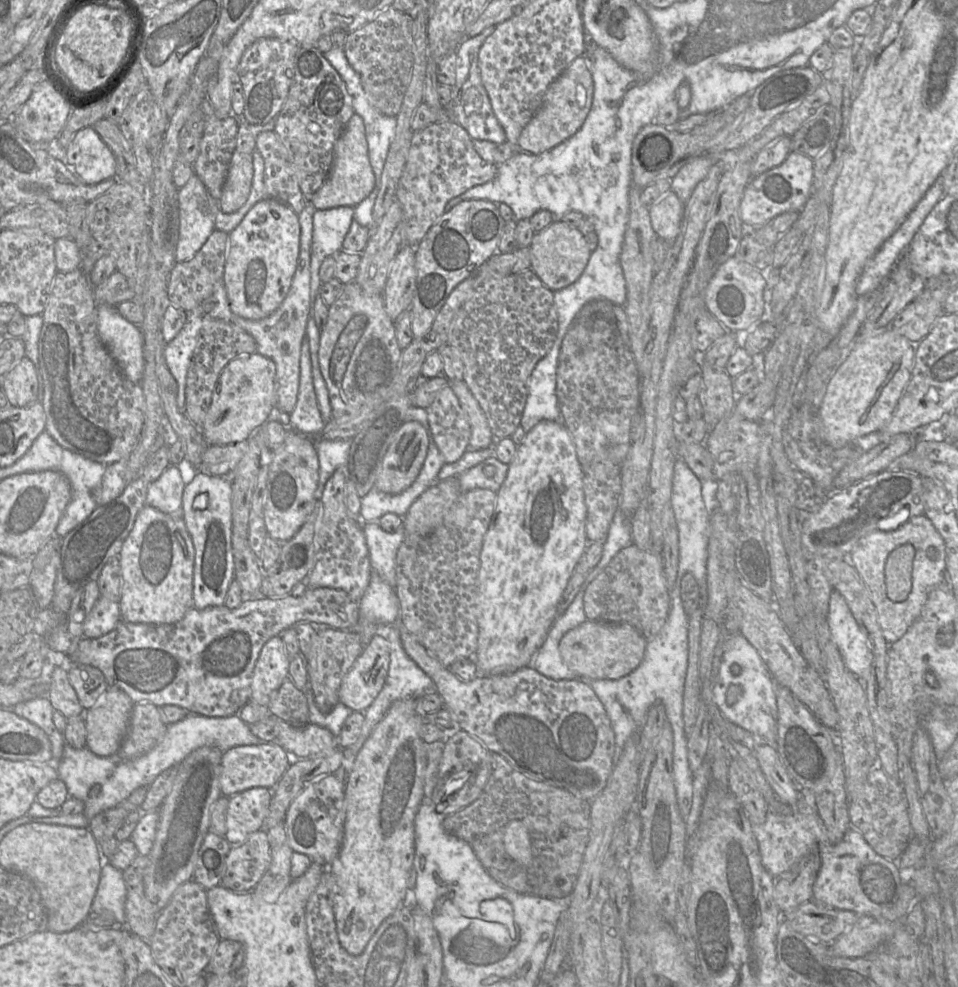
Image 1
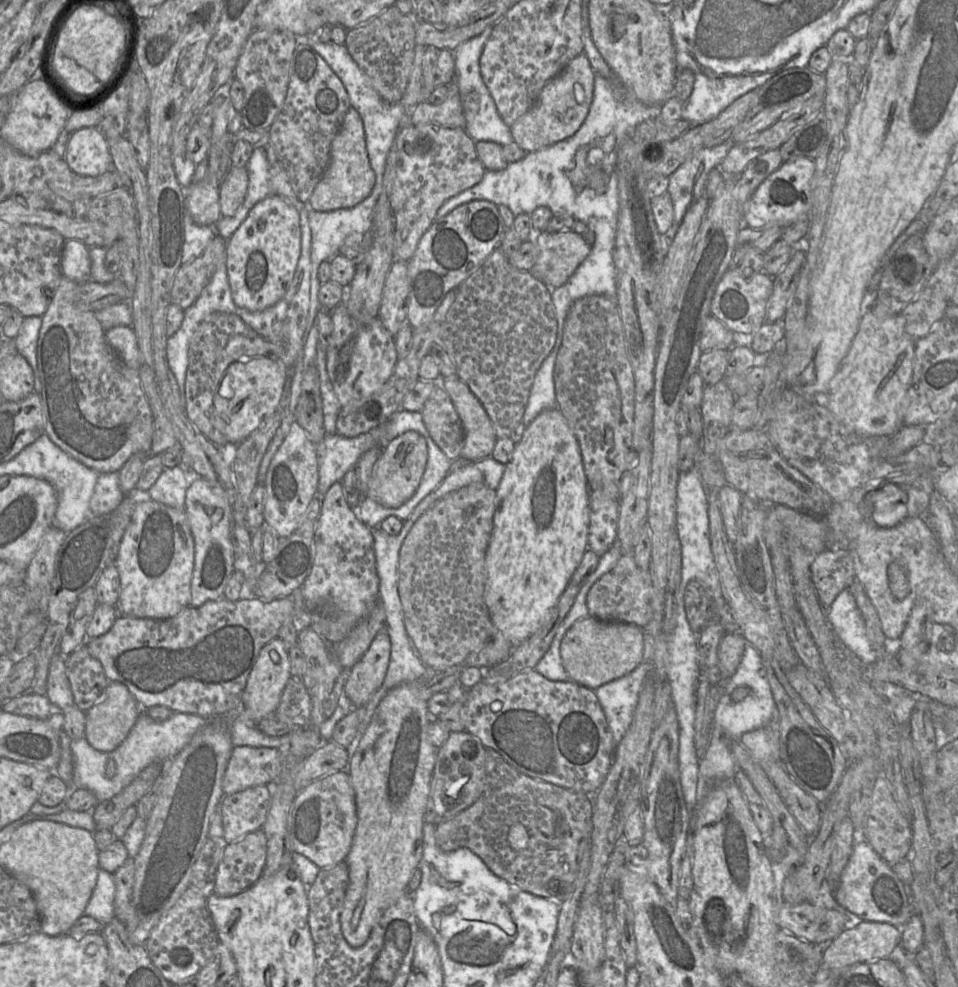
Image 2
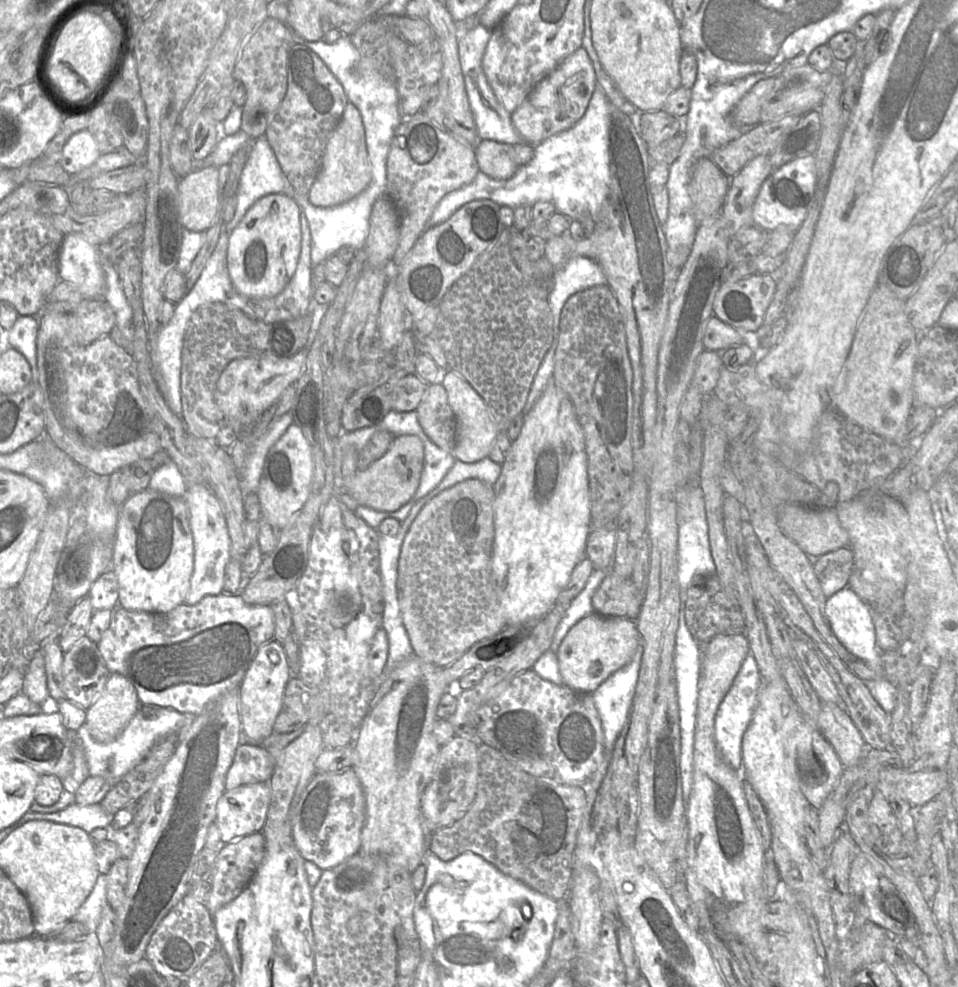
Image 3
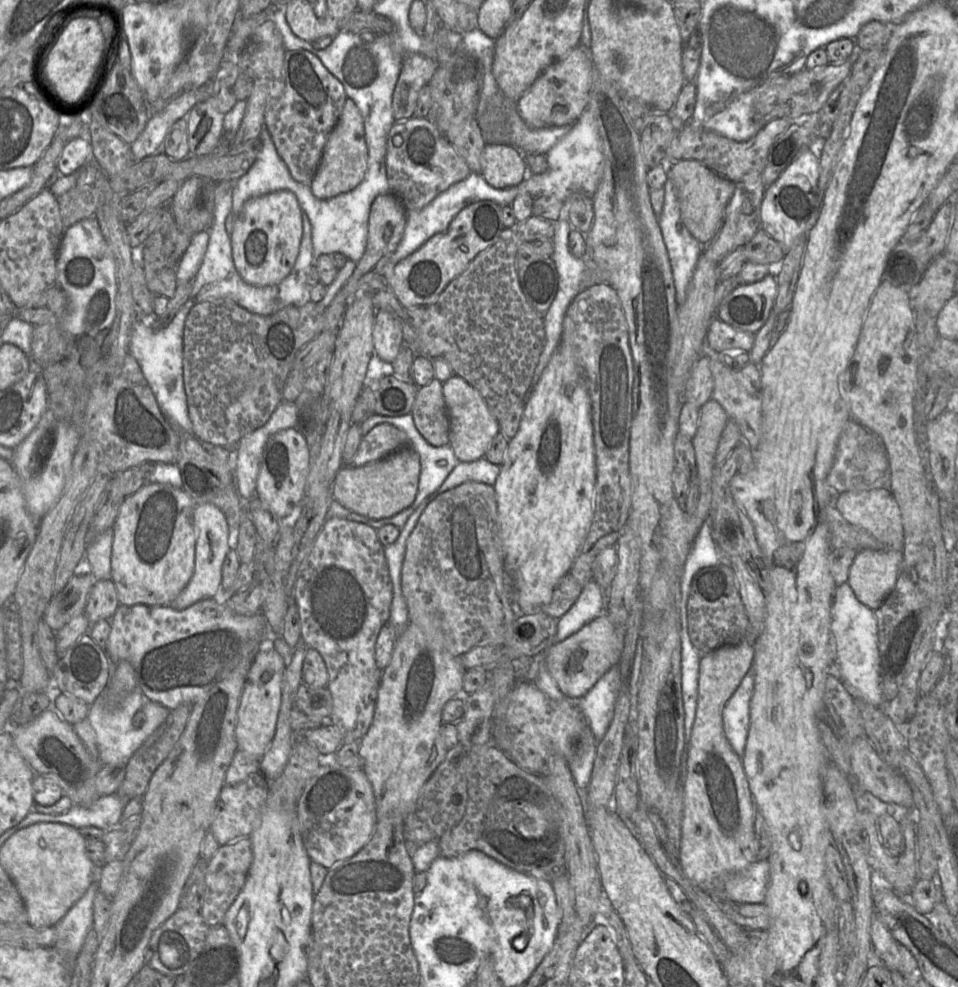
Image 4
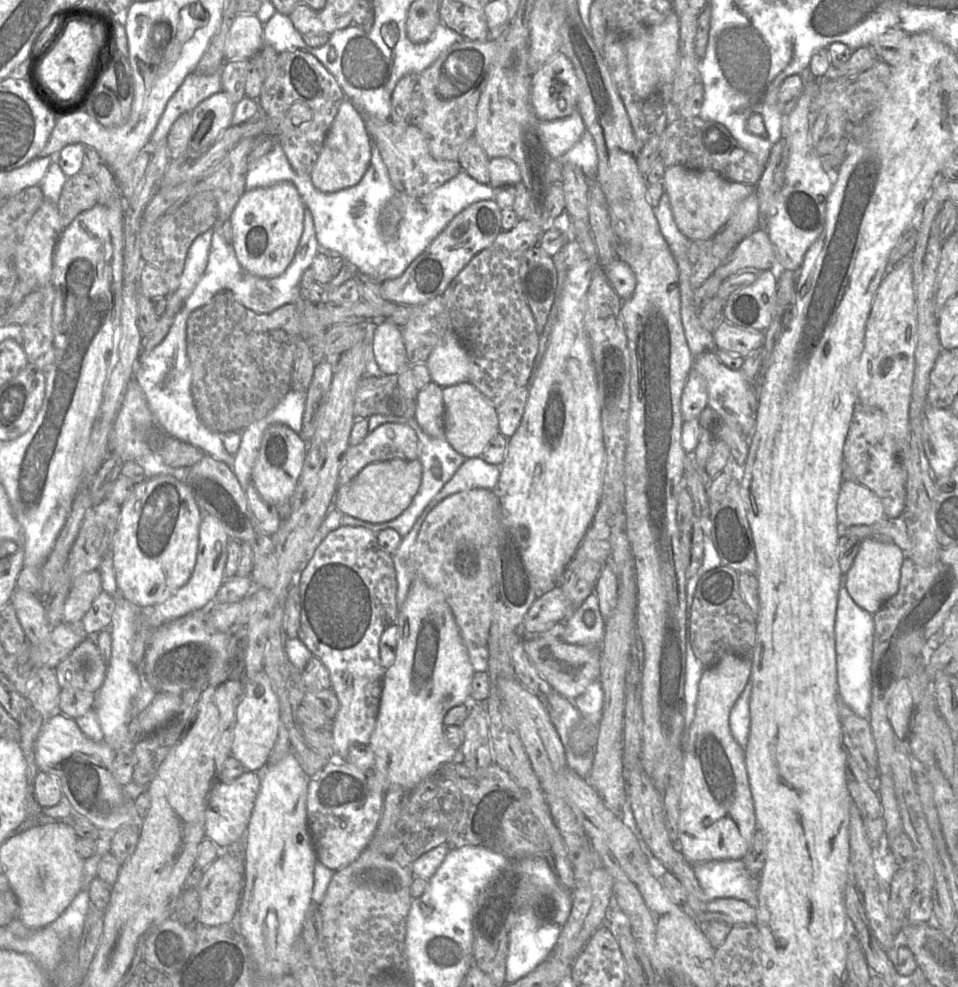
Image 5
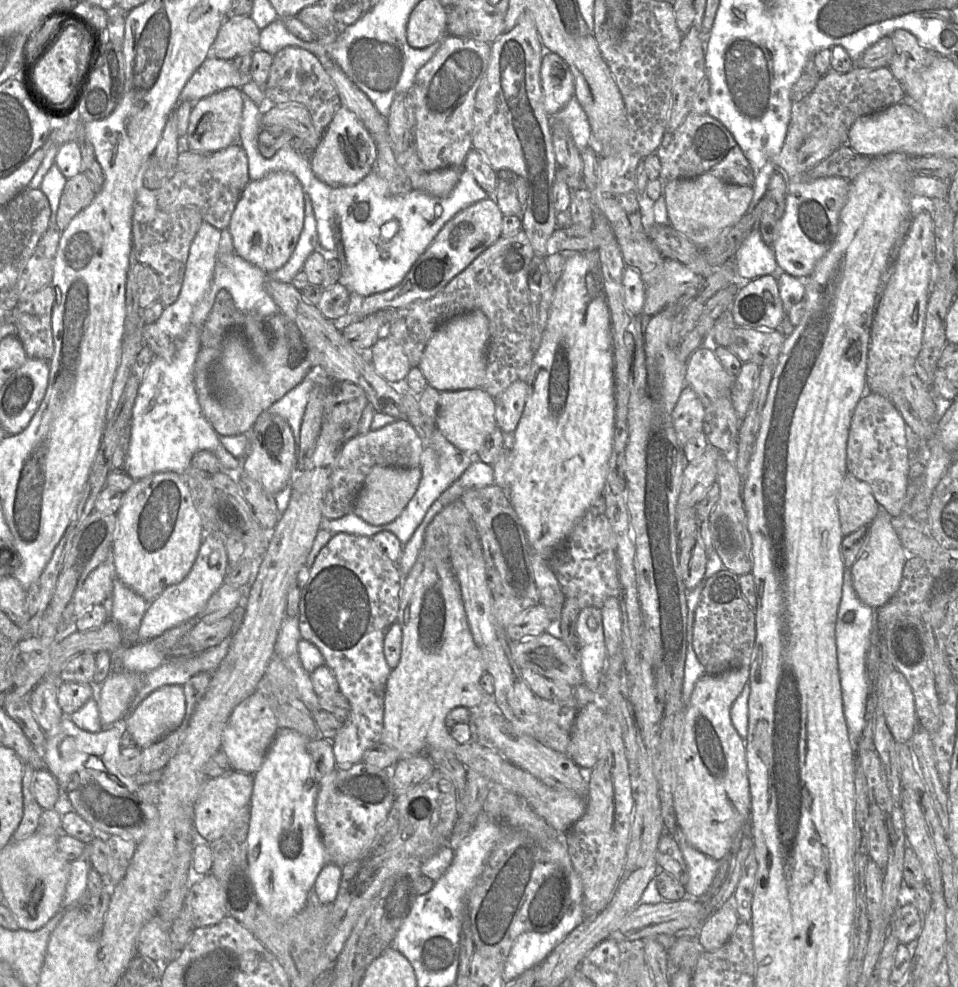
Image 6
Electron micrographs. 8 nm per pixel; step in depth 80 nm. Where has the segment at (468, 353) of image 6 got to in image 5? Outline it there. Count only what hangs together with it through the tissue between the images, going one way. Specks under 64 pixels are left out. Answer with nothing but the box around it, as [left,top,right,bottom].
[426,334,470,387]

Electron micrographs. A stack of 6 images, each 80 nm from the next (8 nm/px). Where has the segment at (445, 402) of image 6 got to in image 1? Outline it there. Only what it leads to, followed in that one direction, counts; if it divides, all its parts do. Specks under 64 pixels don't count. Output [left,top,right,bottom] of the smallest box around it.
[449,380,496,451]

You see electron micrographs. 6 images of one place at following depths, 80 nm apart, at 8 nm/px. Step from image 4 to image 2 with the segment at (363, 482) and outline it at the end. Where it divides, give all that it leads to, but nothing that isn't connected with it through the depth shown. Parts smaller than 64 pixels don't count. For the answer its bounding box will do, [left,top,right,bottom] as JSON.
[365,430,427,508]

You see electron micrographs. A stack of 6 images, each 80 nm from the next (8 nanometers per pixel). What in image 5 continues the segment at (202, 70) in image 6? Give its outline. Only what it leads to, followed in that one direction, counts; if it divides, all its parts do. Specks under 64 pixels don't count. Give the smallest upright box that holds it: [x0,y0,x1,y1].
[142,69,222,154]

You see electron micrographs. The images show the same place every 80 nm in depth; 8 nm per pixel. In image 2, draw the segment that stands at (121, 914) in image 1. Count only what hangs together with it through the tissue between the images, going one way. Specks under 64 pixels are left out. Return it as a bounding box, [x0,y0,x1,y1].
[84,868,115,924]

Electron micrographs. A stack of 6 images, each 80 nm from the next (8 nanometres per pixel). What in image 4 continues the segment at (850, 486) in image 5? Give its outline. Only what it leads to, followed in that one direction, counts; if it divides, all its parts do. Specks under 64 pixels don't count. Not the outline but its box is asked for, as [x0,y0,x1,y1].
[834,489,905,550]

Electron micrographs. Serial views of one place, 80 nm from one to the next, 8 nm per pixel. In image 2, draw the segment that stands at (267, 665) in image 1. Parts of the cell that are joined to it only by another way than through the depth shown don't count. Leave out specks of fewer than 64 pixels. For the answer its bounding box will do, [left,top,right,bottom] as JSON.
[241,638,290,724]

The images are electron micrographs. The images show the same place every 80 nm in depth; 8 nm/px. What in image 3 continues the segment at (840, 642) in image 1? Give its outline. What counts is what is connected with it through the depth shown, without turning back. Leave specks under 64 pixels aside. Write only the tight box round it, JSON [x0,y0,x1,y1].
[825,585,882,668]

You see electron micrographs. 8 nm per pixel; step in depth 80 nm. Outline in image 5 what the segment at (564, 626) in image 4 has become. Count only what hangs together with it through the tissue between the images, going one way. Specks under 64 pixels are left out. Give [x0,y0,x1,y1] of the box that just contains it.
[562,592,605,650]

